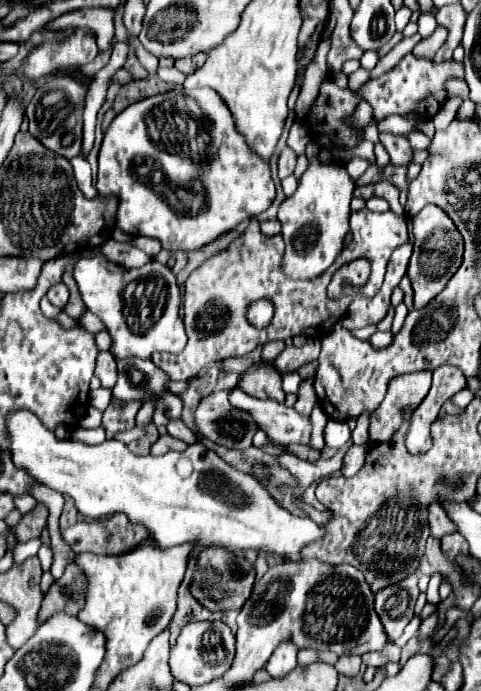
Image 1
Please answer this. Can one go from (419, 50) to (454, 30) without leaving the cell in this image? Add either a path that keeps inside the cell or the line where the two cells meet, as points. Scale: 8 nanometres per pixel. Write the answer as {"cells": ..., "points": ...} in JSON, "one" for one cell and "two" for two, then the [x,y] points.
{"cells":"two","points":[[433,60],[435,54],[437,54],[437,52],[443,47],[443,44],[446,42],[446,39],[448,38],[448,30],[445,27],[439,26]]}

